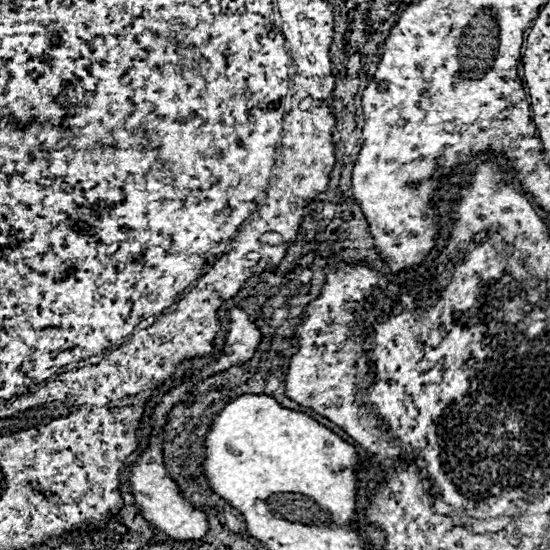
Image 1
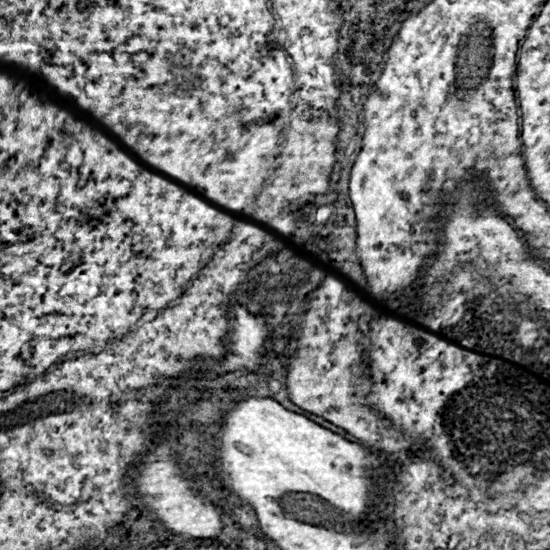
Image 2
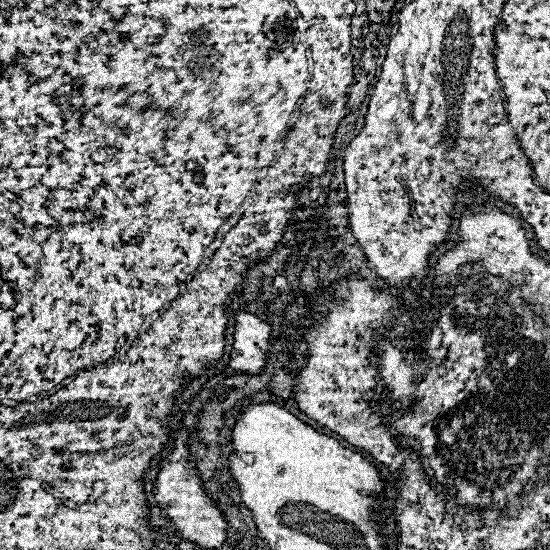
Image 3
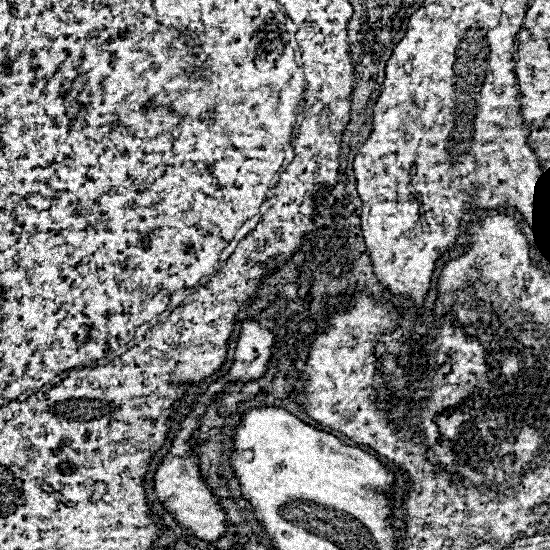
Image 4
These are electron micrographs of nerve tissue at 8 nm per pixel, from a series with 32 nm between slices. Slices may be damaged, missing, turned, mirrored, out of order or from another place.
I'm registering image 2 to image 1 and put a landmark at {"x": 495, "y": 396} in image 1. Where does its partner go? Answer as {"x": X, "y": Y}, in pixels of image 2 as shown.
{"x": 499, "y": 385}

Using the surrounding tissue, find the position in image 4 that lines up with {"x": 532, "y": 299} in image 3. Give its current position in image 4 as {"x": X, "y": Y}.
{"x": 531, "y": 307}

